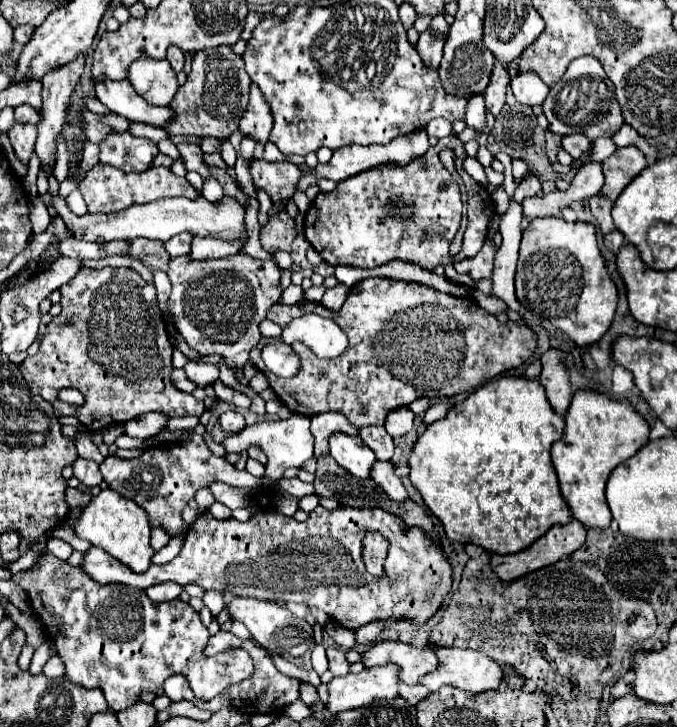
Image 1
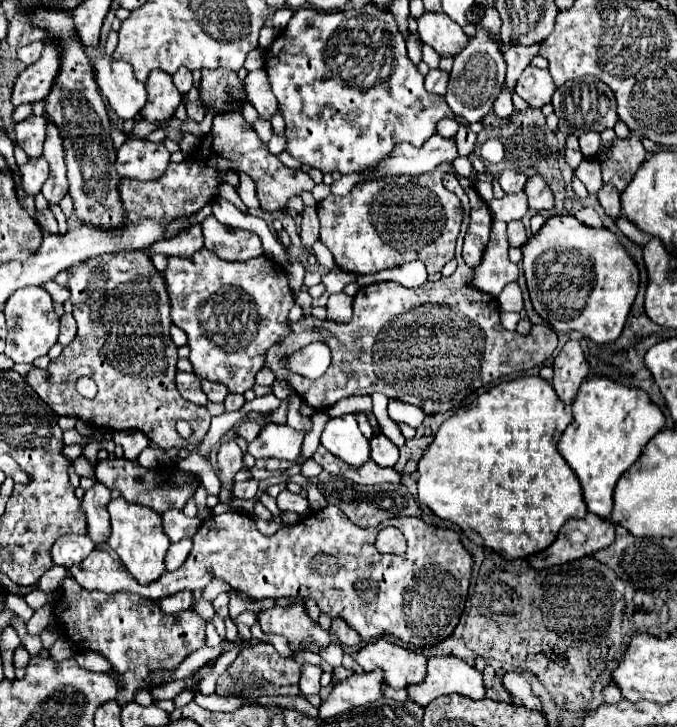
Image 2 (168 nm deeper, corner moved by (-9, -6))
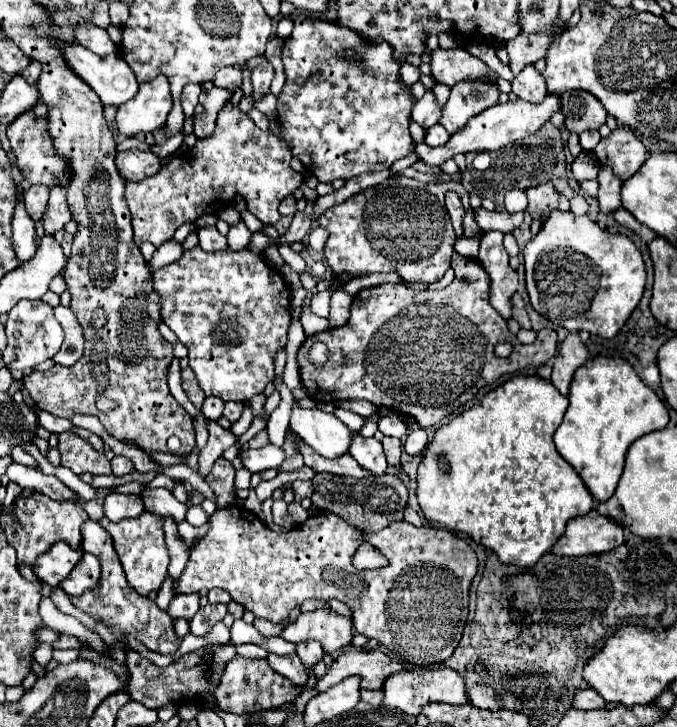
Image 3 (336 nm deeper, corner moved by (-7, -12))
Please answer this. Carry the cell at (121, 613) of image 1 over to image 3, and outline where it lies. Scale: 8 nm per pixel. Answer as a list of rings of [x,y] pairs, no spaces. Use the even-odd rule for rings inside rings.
[[[87,520],[87,524],[83,524],[83,528],[81,528],[81,534],[83,534],[81,548],[85,552],[95,554],[101,562],[101,580],[99,580],[99,586],[95,590],[85,590],[81,596],[71,598],[71,602],[79,610],[87,612],[93,620],[103,622],[109,628],[115,626],[123,634],[135,636],[149,650],[159,652],[159,654],[175,654],[181,640],[175,636],[171,616],[165,610],[161,610],[153,600],[149,600],[147,596],[137,596],[137,592],[133,592],[133,588],[129,588],[129,582],[125,580],[125,572],[121,568],[121,562],[117,560],[113,542],[109,540],[109,532],[105,532],[105,528],[101,528],[99,522]]]

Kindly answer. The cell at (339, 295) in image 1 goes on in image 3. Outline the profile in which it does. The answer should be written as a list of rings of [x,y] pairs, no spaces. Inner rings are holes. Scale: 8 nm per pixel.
[[[335,290],[331,294],[331,314],[329,314],[329,324],[341,326],[349,320],[349,308],[351,308],[353,296],[349,296],[345,290]]]

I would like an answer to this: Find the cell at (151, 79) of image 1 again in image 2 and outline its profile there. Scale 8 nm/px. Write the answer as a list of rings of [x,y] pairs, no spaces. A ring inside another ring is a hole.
[[[153,70],[145,82],[147,86],[147,106],[141,114],[147,122],[165,122],[169,120],[177,106],[181,104],[183,96],[175,88],[171,74],[163,70]]]

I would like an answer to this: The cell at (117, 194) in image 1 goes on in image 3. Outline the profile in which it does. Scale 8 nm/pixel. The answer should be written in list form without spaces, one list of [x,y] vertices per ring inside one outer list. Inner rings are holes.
[[[225,102],[213,136],[197,140],[191,150],[173,158],[147,180],[125,184],[135,242],[161,246],[173,238],[181,224],[195,222],[201,214],[215,214],[235,196],[241,196],[247,210],[263,224],[275,224],[279,220],[279,202],[303,184],[303,176],[291,168],[291,158],[293,154],[285,140],[259,130],[237,104]]]

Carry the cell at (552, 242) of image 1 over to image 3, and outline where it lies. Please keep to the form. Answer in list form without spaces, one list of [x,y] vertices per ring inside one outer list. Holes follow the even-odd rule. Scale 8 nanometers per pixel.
[[[555,210],[541,232],[523,248],[527,292],[535,312],[569,332],[587,330],[613,338],[637,308],[645,282],[645,262],[639,248],[623,234],[609,234],[589,216]]]

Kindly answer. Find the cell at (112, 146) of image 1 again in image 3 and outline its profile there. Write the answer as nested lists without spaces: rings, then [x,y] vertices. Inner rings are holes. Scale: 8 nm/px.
[[[125,150],[117,154],[117,168],[125,180],[143,180],[161,170],[161,162],[151,152]]]

